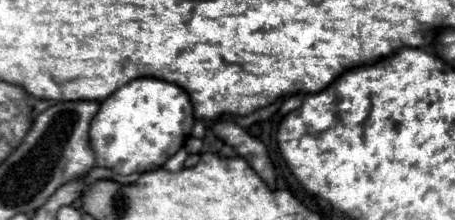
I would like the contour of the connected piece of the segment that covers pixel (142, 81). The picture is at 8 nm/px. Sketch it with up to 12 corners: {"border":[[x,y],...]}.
{"border":[[137,78],[89,138],[115,174],[163,166],[193,130],[183,88]]}

